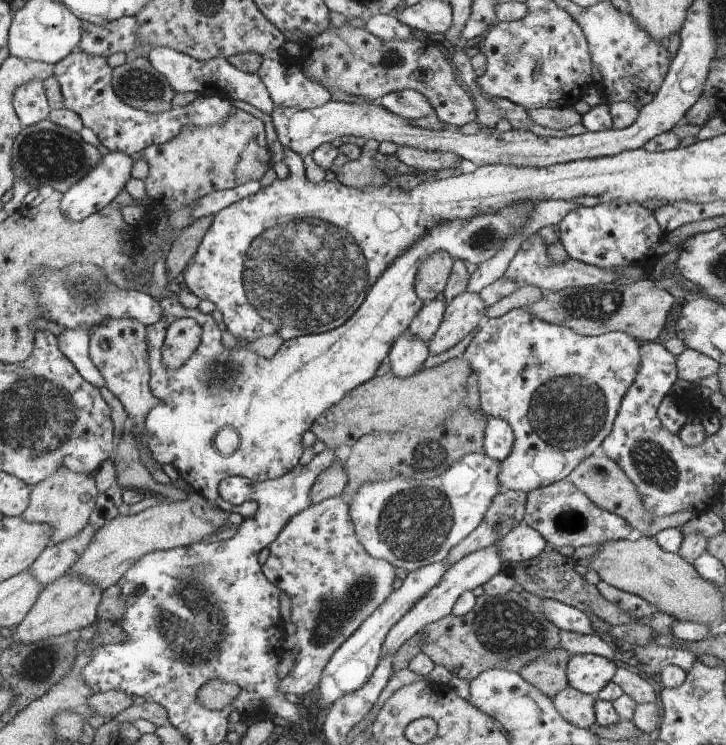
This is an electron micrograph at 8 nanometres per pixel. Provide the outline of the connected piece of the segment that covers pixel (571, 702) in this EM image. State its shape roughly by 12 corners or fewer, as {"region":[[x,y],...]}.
{"region":[[571,686],[553,696],[568,722],[589,729],[595,722],[597,696]]}

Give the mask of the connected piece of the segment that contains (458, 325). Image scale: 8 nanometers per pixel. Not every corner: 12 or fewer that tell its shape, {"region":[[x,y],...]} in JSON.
{"region":[[464,291],[446,304],[427,346],[442,354],[466,338],[486,316],[479,293]]}

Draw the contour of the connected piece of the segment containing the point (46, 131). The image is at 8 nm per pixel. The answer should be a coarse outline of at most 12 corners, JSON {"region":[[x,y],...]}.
{"region":[[46,118],[23,127],[14,174],[66,193],[102,157]]}

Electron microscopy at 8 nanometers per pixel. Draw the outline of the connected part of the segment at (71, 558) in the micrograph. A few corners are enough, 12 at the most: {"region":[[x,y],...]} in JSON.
{"region":[[96,528],[51,543],[29,571],[45,586],[70,572]]}

